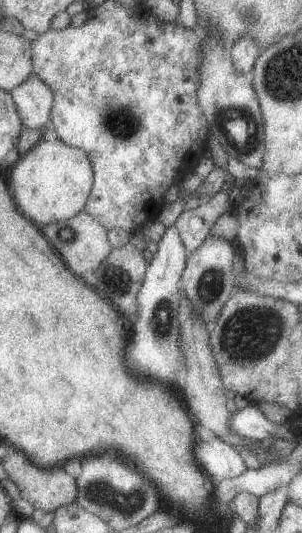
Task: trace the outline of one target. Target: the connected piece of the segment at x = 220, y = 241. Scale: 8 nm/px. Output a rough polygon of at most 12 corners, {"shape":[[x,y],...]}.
{"shape":[[209,236],[180,279],[194,312],[218,318],[234,292],[235,242]]}

